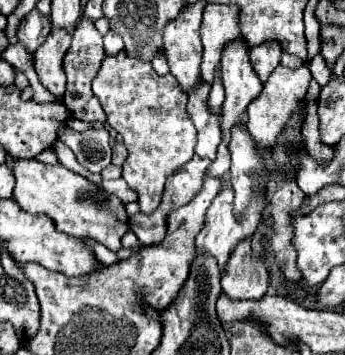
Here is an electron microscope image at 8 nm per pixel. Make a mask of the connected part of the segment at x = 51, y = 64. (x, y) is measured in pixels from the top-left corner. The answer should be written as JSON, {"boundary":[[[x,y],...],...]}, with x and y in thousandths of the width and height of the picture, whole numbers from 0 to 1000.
{"boundary":[[[154,79],[136,113],[96,152],[101,197],[113,208],[119,237],[159,270],[183,270],[188,259],[188,203],[177,192],[177,169],[200,124],[206,124],[206,85]]]}

